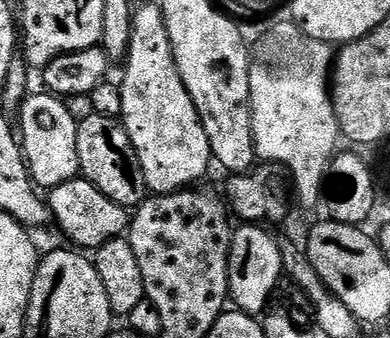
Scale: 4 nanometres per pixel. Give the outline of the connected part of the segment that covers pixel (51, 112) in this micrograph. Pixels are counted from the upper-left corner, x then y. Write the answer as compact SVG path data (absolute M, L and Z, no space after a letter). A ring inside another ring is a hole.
M40 90L37 96L36 93L28 95L20 108L18 119L18 139L24 154L24 163L28 165L28 173L37 189L51 190L62 186L62 182L70 182L80 176L77 122L70 116L61 97L44 90Z

